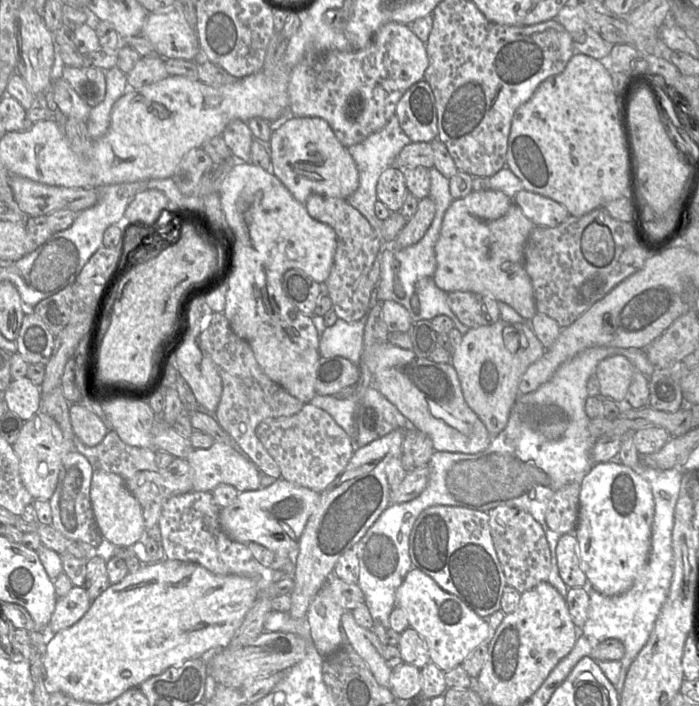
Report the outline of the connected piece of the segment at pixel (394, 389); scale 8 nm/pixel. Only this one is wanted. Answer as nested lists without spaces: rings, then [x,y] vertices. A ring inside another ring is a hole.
[[[387,341],[370,354],[368,367],[375,388],[398,408],[410,426],[431,438],[435,451],[475,454],[490,444],[492,436],[466,403],[451,363],[437,363]]]

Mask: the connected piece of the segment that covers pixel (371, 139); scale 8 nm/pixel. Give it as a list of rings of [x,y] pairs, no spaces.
[[[394,114],[382,129],[372,133],[360,143],[347,147],[359,172],[359,186],[347,198],[347,202],[368,220],[376,232],[381,231],[384,221],[380,220],[375,214],[375,203],[378,200],[376,194],[378,179],[383,171],[395,164],[401,150],[411,142],[410,138],[401,128],[397,116]]]

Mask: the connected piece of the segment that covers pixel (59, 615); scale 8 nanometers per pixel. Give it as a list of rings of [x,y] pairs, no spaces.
[[[73,585],[65,596],[58,597],[47,626],[48,634],[55,634],[74,625],[88,611],[91,603],[85,587]]]

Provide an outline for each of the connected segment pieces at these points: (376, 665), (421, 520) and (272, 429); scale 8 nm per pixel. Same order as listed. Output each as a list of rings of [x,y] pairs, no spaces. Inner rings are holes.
[[[351,610],[343,612],[341,624],[346,631],[348,642],[368,664],[378,683],[389,688],[392,669],[383,658],[383,645],[377,635],[372,629],[358,625]]]
[[[435,505],[417,517],[409,536],[413,567],[430,576],[444,591],[455,595],[477,615],[487,618],[501,609],[507,582],[496,554],[486,511]]]
[[[306,403],[302,409],[290,417],[268,418],[260,422],[255,430],[258,440],[277,462],[281,479],[309,488],[317,493],[324,491],[345,469],[353,455],[353,442],[346,432],[326,411]]]

